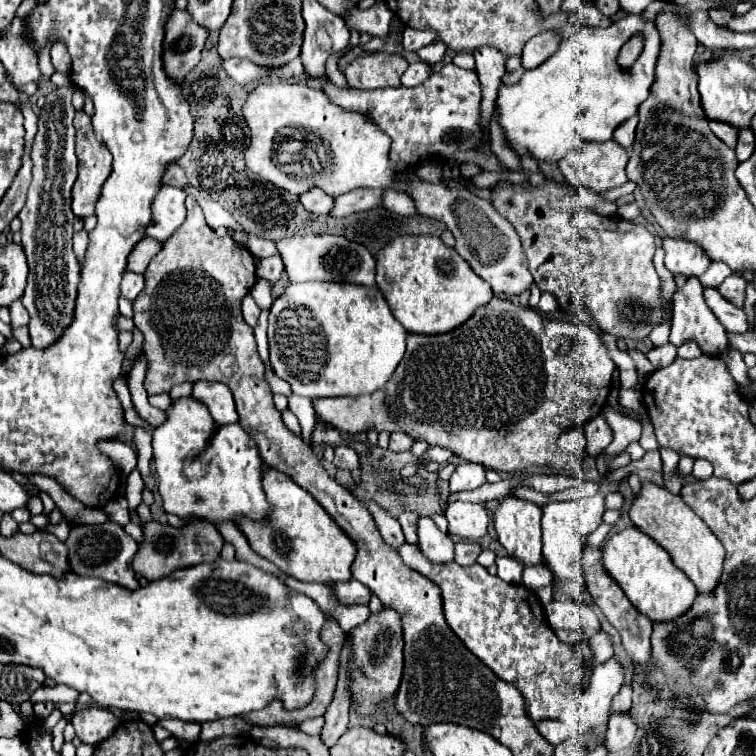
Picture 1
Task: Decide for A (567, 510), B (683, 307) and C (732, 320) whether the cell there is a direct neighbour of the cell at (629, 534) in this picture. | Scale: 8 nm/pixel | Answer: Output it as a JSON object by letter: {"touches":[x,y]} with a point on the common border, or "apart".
{"A":"apart","B":"apart","C":"apart"}

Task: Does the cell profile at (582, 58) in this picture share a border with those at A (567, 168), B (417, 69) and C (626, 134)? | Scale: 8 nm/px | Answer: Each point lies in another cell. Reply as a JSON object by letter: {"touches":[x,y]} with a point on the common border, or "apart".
{"A":{"touches":[581,143]},"B":"apart","C":{"touches":[620,125]}}

